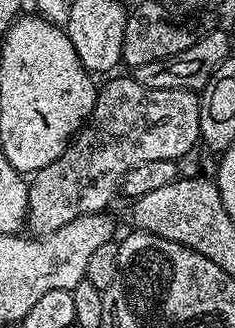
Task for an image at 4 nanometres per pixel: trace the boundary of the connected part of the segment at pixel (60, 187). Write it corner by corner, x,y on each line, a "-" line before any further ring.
110,77
104,87
103,85
97,91
97,99
93,105
93,110
89,113
89,120
77,131
75,137
70,141
70,144
65,151
51,164
47,164
47,168
38,170
36,174
28,179
27,185
29,188
29,212
27,215
28,229
33,229
32,233
37,236
44,236
55,232
59,228
63,228
63,224
71,224
71,220
79,220
79,216
84,214
99,214
110,209
109,201
113,197
118,197
121,179
125,176
125,171
143,164
147,160
181,160
184,154
189,154
193,150
193,145
198,145
201,133
199,132
199,112
201,111
200,97
191,90
164,90
163,88
147,88
141,86
137,82
136,77
129,78
113,78

